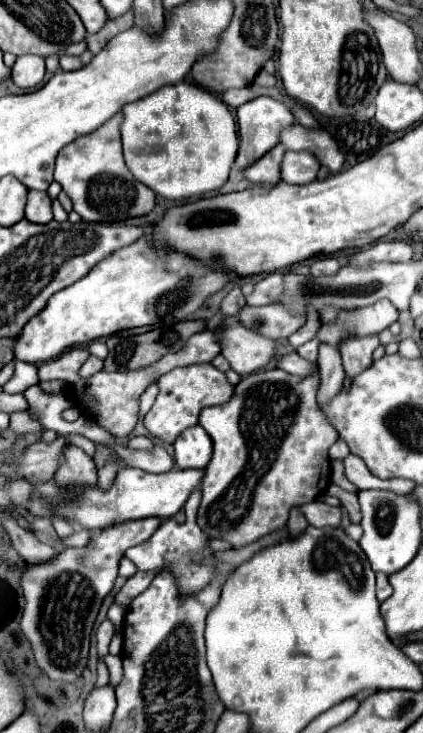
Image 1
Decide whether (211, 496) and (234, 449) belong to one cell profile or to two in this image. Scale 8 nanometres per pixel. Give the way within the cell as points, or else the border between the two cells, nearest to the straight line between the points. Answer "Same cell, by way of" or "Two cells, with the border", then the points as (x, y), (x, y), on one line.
Same cell, by way of (231, 471)

